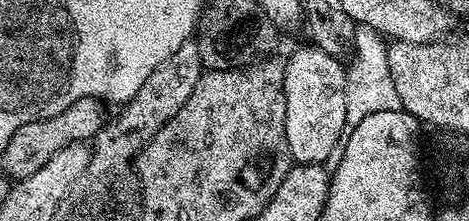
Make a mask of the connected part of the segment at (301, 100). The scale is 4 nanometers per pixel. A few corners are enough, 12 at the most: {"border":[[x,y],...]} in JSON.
{"border":[[305,45],[285,60],[295,164],[327,162],[346,126],[346,67]]}

